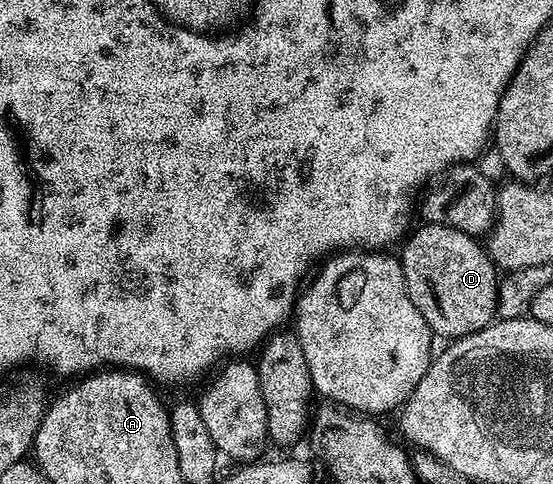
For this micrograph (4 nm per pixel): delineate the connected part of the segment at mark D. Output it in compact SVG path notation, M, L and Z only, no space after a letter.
M420 224L420 227L414 230L407 235L408 243L406 238L403 243L404 251L399 251L398 257L400 267L406 276L406 288L410 292L410 300L414 300L414 308L422 312L433 335L440 337L441 334L444 340L455 340L486 328L497 317L496 288L498 285L498 267L493 264L487 249L475 237L442 224Z

